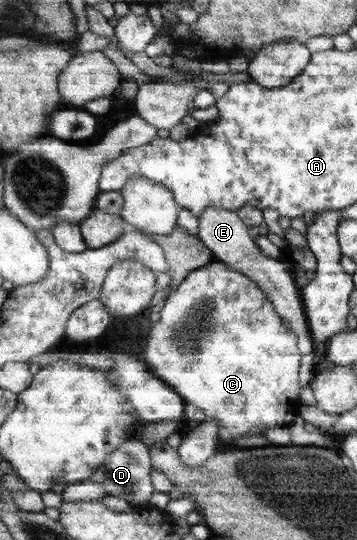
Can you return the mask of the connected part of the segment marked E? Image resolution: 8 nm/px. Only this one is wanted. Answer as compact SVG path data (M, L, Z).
M210 205L198 217L197 237L211 250L214 260L223 262L232 270L240 271L241 274L257 284L268 301L274 305L274 311L285 321L290 322L292 332L299 338L299 350L304 354L313 352L315 342L309 331L300 288L296 286L294 272L288 271L282 260L269 257L262 252L256 238L250 235L250 227L240 219L236 211L232 212Z

